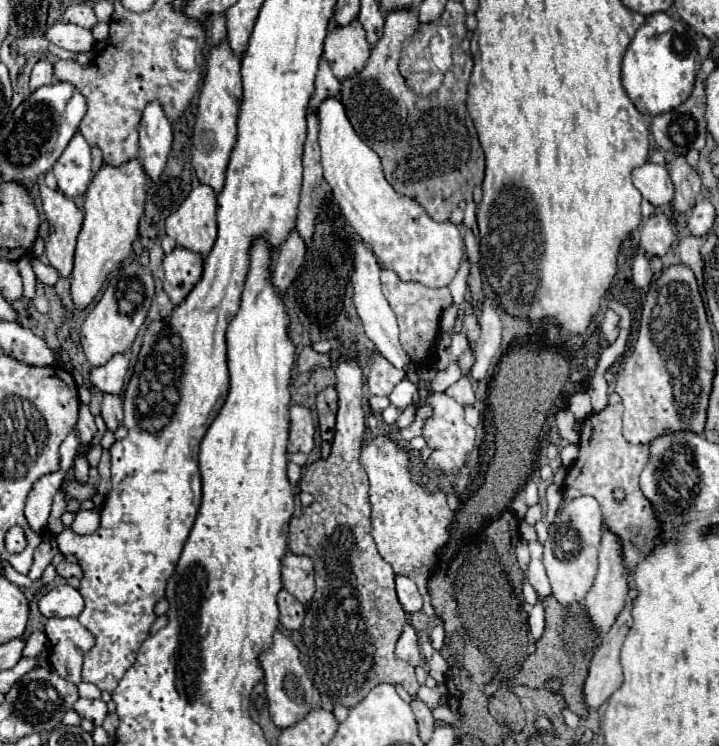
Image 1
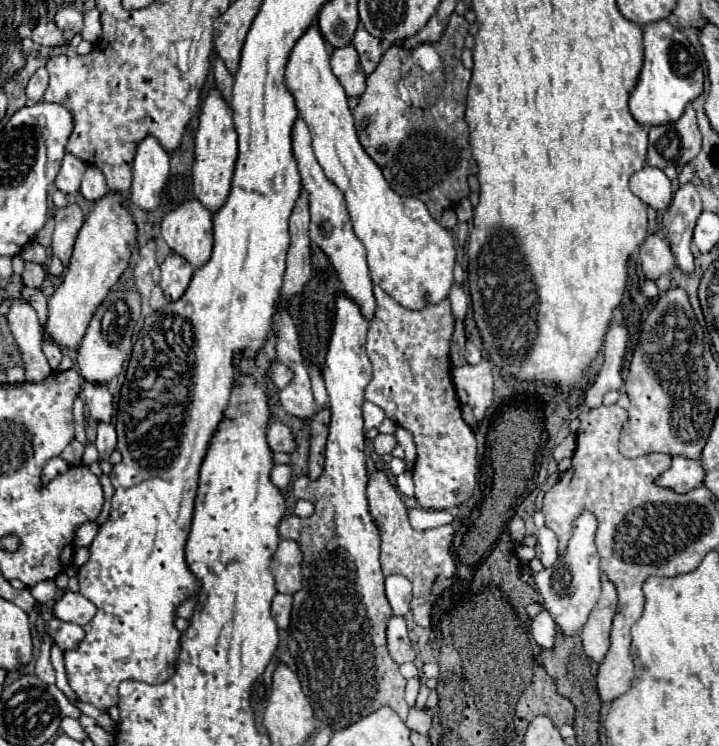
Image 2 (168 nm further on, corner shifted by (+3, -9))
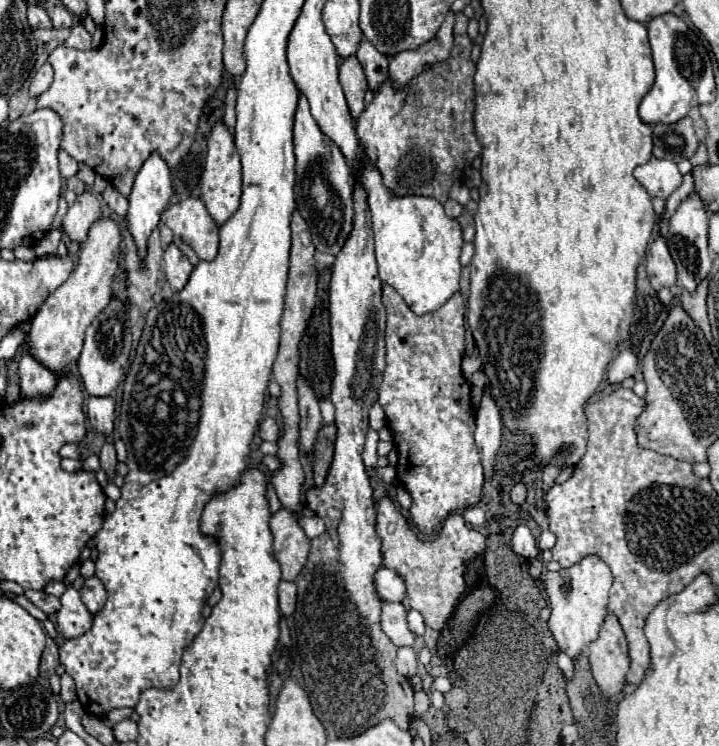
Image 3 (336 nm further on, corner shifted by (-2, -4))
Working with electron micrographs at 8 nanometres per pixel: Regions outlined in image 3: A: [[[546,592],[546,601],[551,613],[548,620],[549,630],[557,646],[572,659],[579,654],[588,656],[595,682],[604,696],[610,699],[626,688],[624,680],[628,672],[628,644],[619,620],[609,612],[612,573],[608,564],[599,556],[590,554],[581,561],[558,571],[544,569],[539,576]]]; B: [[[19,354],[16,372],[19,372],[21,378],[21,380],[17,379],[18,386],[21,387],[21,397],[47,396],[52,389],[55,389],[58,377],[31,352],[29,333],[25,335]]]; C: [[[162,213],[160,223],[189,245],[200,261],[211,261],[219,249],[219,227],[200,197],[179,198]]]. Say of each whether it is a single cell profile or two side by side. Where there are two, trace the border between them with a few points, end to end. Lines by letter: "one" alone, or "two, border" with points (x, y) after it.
A: two, border (608, 611), (595, 638), (586, 646), (586, 652)
B: one
C: one

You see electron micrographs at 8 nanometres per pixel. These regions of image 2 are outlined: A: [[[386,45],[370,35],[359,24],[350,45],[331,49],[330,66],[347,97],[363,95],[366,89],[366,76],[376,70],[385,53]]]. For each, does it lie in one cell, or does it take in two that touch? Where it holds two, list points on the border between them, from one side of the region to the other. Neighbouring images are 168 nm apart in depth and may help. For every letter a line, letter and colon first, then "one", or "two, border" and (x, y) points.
A: two, border (351, 43), (358, 55), (361, 70), (366, 75)

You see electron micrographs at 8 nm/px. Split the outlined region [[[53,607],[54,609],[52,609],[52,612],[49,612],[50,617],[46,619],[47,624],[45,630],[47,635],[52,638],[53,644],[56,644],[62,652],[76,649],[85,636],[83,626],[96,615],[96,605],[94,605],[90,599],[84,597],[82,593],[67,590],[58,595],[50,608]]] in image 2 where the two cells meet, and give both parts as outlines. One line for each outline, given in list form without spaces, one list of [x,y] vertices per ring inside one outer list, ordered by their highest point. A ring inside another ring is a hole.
[[[70,590],[60,593],[50,608],[53,607],[52,612],[49,612],[50,616],[56,616],[62,621],[80,626],[86,625],[93,619],[97,611],[96,605],[90,599],[84,597],[80,592]]]
[[[56,616],[46,619],[46,632],[62,652],[76,649],[85,636],[83,626],[62,621]]]

